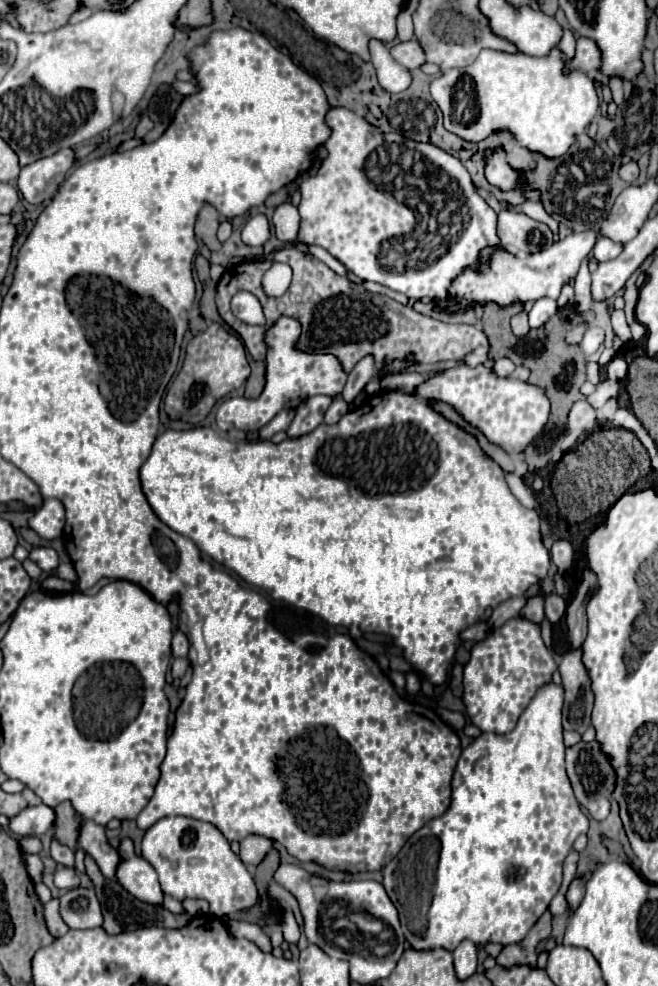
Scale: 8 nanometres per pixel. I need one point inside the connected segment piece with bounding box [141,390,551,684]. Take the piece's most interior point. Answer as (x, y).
(394, 520)

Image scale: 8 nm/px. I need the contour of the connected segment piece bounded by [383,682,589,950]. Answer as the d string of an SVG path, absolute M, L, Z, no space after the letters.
M553 682L539 688L535 698L531 700L531 704L525 708L525 712L521 714L515 730L507 732L507 734L481 734L477 736L467 748L463 748L455 768L455 776L453 776L453 794L451 794L451 806L449 810L439 816L433 818L431 822L427 822L421 830L417 830L407 844L401 848L401 852L383 868L383 886L391 898L391 902L395 904L395 908L399 910L399 918L401 918L401 926L405 932L405 938L409 940L409 944L415 950L423 950L423 948L435 948L435 946L443 946L447 950L455 950L457 944L465 938L473 940L477 946L485 944L485 942L499 942L499 944L511 944L511 942L519 942L525 938L525 934L531 930L531 926L539 920L539 916L547 910L549 902L553 900L553 896L559 892L561 888L561 868L563 868L563 860L567 858L567 854L573 848L573 842L579 834L587 834L589 830L589 818L583 814L571 782L567 778L565 772L565 746L563 746L563 726L561 726L561 706L563 706L563 690L561 686L555 686Z

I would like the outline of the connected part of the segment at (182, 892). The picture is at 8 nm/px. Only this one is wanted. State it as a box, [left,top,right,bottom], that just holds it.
[141,816,257,916]

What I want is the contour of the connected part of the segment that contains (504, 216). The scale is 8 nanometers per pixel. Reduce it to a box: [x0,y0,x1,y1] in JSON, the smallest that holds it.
[497,210,553,254]

